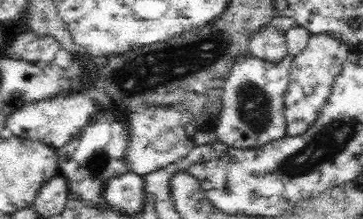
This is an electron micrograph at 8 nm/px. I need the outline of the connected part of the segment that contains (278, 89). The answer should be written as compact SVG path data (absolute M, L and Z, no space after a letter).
M296 25L285 30L288 56L281 63L274 64L248 52L240 53L236 57L227 80L223 82L222 112L219 120L213 125L220 142L236 148L252 148L287 135L285 94L290 84L290 64L294 56L306 48L312 35L310 31Z

